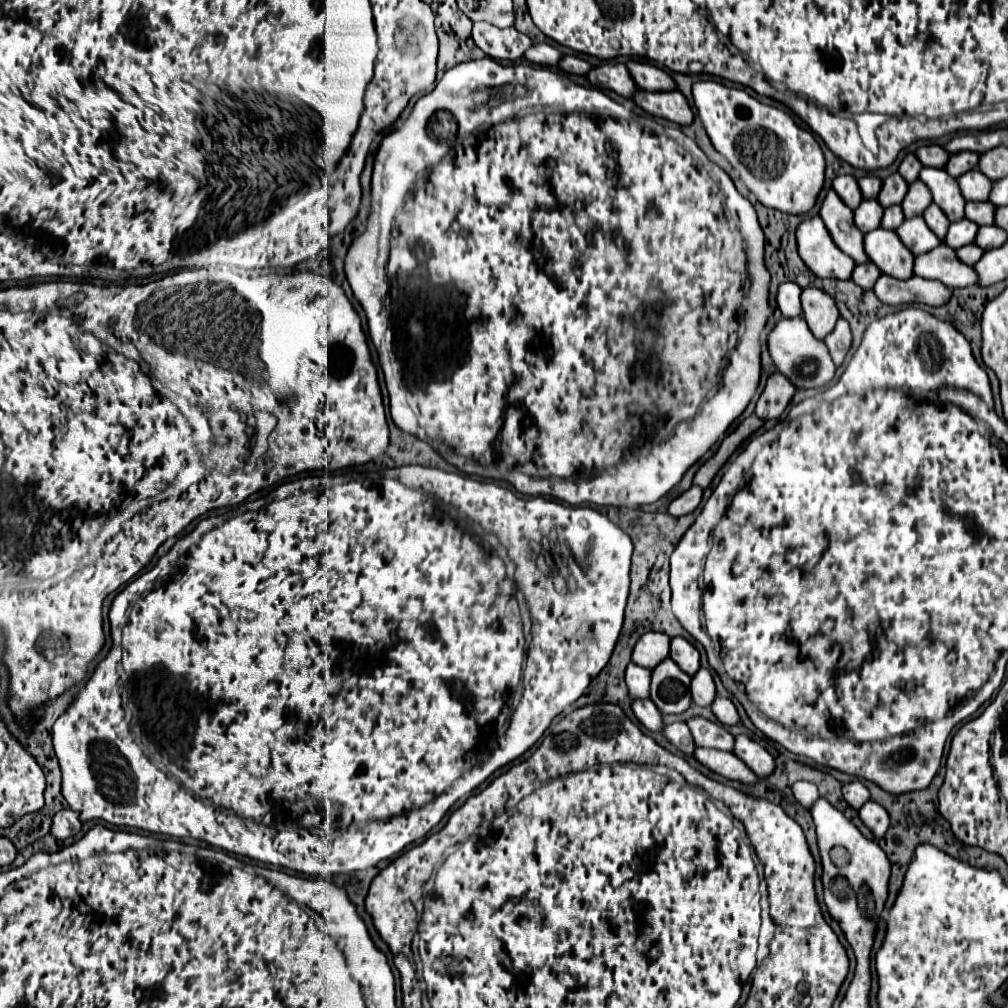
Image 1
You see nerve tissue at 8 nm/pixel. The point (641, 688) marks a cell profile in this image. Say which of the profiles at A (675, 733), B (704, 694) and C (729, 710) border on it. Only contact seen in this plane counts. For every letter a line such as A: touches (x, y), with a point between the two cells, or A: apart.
A: apart
B: apart
C: apart

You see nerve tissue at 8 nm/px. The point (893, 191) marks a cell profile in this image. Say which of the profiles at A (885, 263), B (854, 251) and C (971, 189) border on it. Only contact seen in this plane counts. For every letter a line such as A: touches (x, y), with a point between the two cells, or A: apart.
A: apart
B: apart
C: apart

